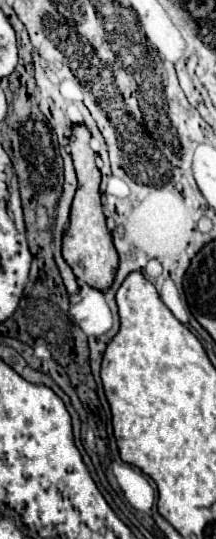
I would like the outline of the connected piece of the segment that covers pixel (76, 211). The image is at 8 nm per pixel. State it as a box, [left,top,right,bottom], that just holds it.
[63,125,117,291]

